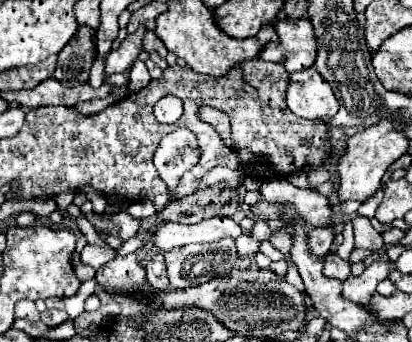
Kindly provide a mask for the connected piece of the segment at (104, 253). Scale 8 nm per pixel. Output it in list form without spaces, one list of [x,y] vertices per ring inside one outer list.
[[[86,245],[82,249],[82,263],[94,267],[94,269],[100,269],[106,265],[106,261],[110,261],[114,257],[114,251],[112,249],[102,249],[102,247],[94,247],[94,245]]]

